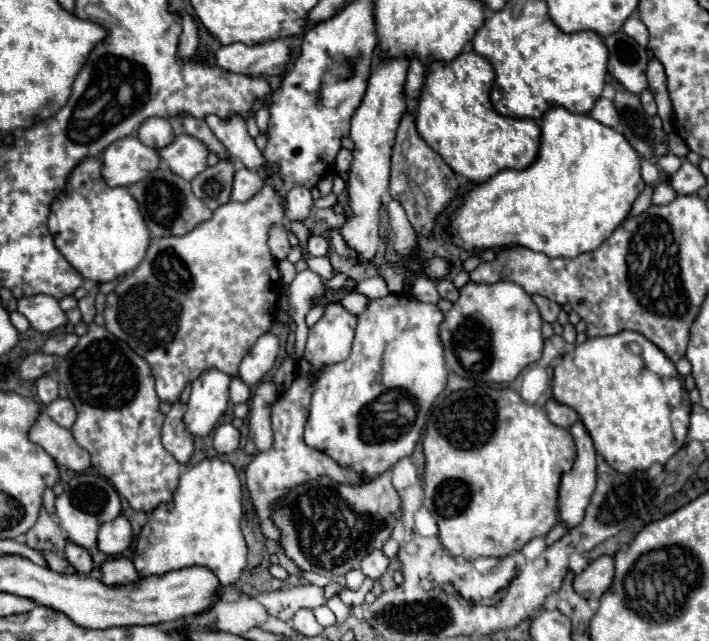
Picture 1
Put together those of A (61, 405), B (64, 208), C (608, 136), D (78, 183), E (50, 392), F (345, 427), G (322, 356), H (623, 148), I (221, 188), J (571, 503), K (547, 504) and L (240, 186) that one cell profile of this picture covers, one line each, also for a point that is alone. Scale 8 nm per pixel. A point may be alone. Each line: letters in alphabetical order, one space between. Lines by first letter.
A
B D
C H
E
F
G
I
J
K
L

